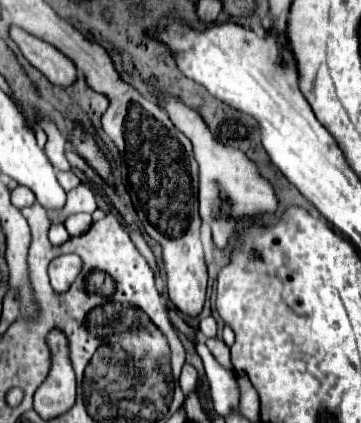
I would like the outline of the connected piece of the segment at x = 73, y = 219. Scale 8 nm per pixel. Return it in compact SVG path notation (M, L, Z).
M78 213L78 215L70 215L64 221L64 227L68 229L70 235L82 235L88 231L88 227L92 225L92 215L88 213Z

